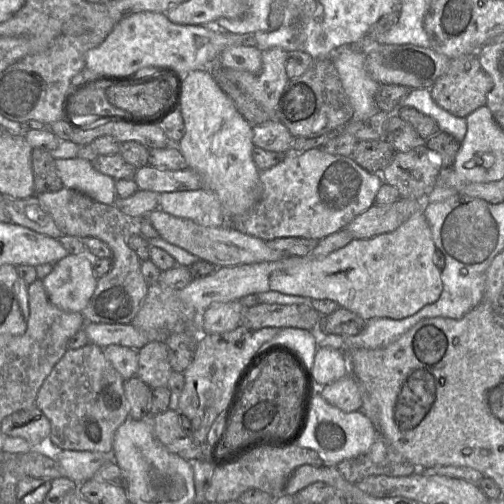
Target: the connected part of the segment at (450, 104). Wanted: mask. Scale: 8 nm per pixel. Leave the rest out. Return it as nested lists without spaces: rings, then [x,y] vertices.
[[[478,54],[463,55],[450,60],[449,68],[430,88],[432,98],[443,109],[457,117],[467,117],[486,105],[487,95],[493,88],[491,77],[483,70]]]

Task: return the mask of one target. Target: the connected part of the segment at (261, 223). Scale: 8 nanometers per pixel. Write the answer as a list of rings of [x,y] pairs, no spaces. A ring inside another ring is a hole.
[[[319,148],[304,152],[287,151],[280,163],[260,171],[259,177],[263,185],[260,200],[248,213],[229,218],[227,225],[264,241],[286,237],[321,240],[343,230],[356,216],[375,204],[377,192],[384,182],[380,174],[364,170],[351,157],[328,154]]]

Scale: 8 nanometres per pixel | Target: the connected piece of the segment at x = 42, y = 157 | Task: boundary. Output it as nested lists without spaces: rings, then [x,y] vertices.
[[[33,148],[31,163],[35,194],[58,191],[64,186],[50,152]]]

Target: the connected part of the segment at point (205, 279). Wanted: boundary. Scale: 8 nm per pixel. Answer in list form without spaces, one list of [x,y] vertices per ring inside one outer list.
[[[417,212],[395,231],[369,239],[352,239],[346,246],[322,258],[311,254],[291,255],[278,261],[269,261],[236,266],[218,267],[212,274],[194,278],[187,286],[177,291],[188,313],[200,314],[213,303],[237,301],[249,294],[278,291],[314,299],[329,299],[365,321],[374,318],[400,320],[412,316],[424,306],[436,302],[443,290],[441,271],[434,263],[436,251],[430,227],[423,212]]]

